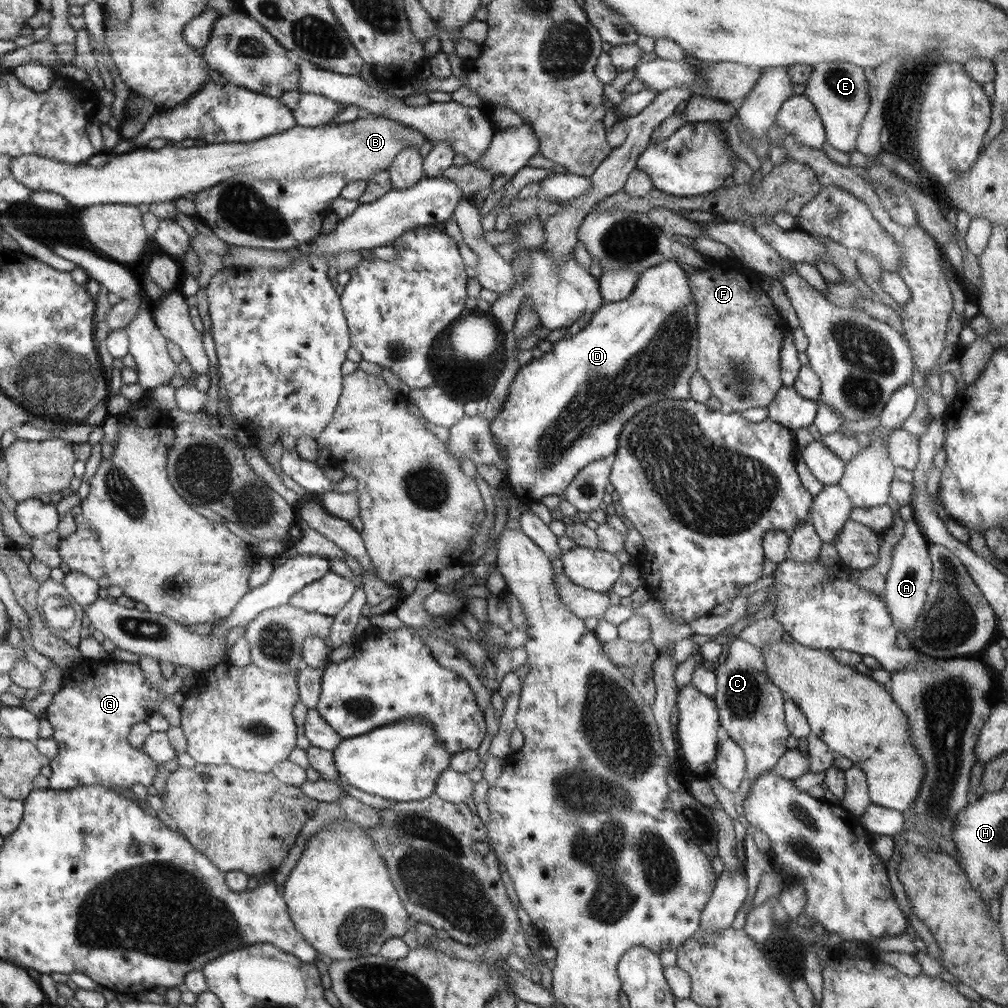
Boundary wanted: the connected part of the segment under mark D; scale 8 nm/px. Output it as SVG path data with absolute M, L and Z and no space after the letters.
M668 259L656 266L643 270L636 279L634 291L629 298L619 302L604 303L595 315L588 319L588 323L580 332L553 342L552 350L543 353L538 358L533 358L527 365L521 366L508 387L507 401L504 402L502 410L492 419L489 427L495 436L494 441L500 447L504 447L503 461L507 469L504 472L504 482L509 485L511 494L523 502L537 502L543 496L562 494L566 487L572 482L574 475L589 462L601 458L612 458L618 442L620 442L620 431L624 425L635 415L635 412L645 409L648 405L659 400L677 398L687 399L690 397L689 380L697 371L697 312L690 292L688 273L678 264L676 259Z

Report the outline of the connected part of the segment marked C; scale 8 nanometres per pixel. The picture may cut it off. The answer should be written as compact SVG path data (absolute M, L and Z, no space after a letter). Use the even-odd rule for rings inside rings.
M733 639L728 646L728 655L718 664L714 672L717 678L717 691L713 700L720 715L719 726L742 747L746 759L745 778L736 793L736 801L743 804L745 796L752 790L754 780L760 774L772 771L788 749L786 744L791 732L785 723L785 697L780 688L774 686L774 682L768 678L760 649L742 639Z

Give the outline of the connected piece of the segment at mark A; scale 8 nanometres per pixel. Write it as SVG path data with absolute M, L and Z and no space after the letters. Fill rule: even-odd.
M915 519L903 520L904 533L902 538L895 545L892 550L892 563L888 575L886 576L885 588L883 591L883 600L886 608L892 617L892 622L899 633L904 633L907 628L914 629L917 625L918 615L923 611L925 602L928 596L928 587L931 583L931 576L933 573L933 564L928 552L930 542L923 537L923 534L918 529Z

